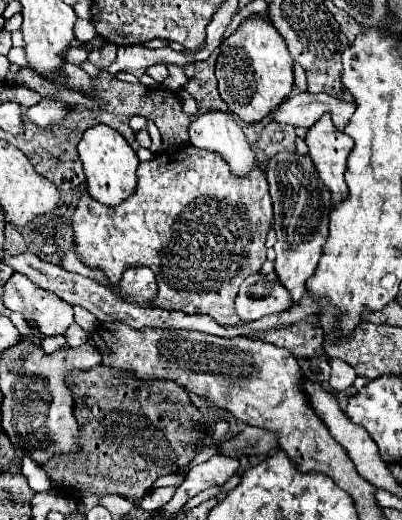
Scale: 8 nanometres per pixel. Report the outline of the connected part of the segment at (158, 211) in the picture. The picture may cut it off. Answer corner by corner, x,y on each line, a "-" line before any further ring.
185,145
173,151
167,149
155,155
149,163
139,163
137,181
137,191
131,199
117,207
103,207
93,201
89,193
81,195
73,213
73,241
79,261
87,267
99,269
113,287
117,287
125,269
145,265
155,271
159,287
151,307
181,311
187,315
209,315
223,327
237,325
239,317
233,301
239,283
261,269
265,261
265,235
273,221
269,187
263,171
253,171
249,179
233,179
223,159
217,159
211,151

